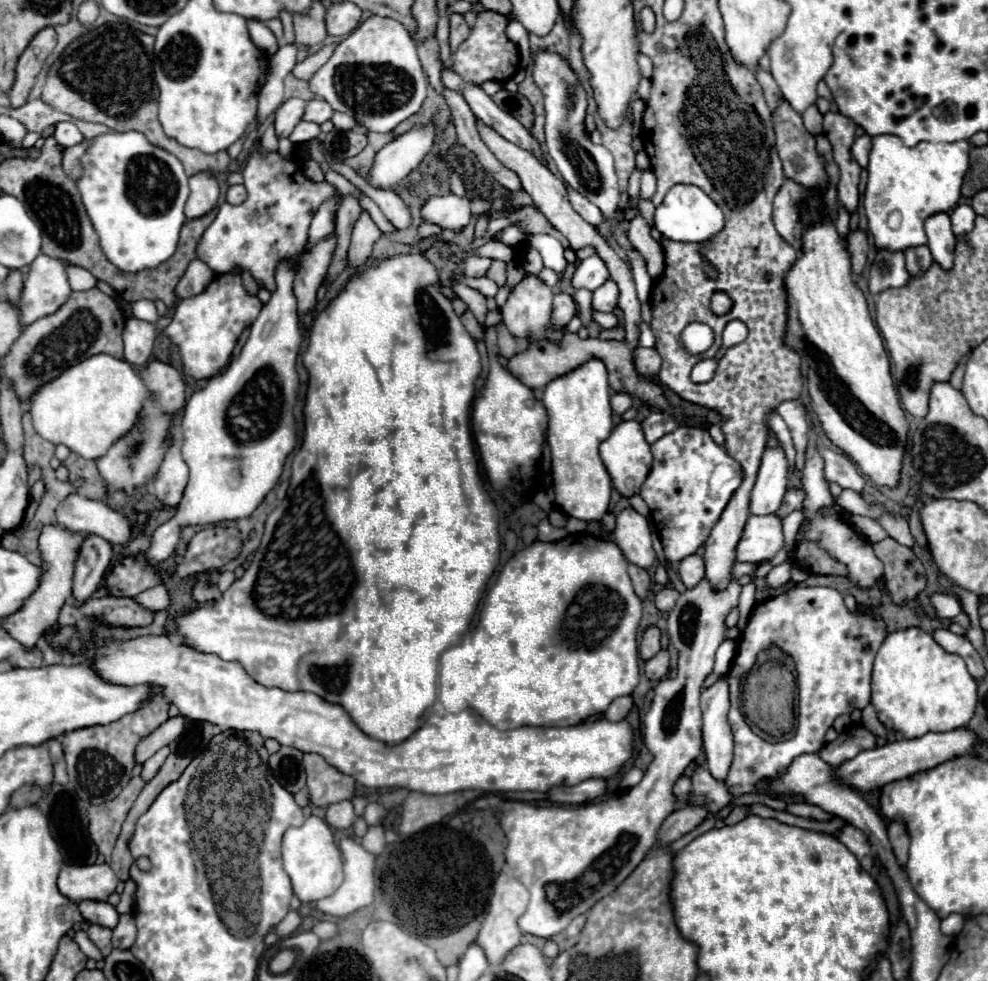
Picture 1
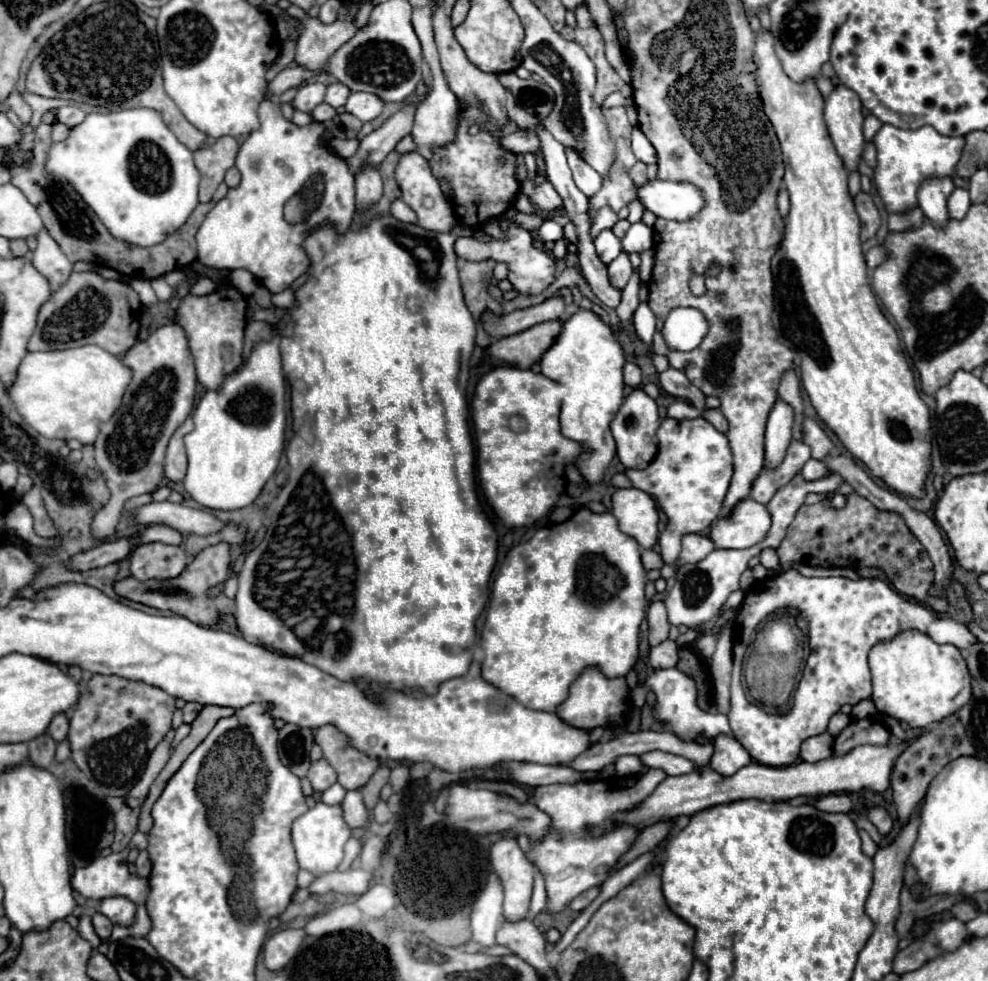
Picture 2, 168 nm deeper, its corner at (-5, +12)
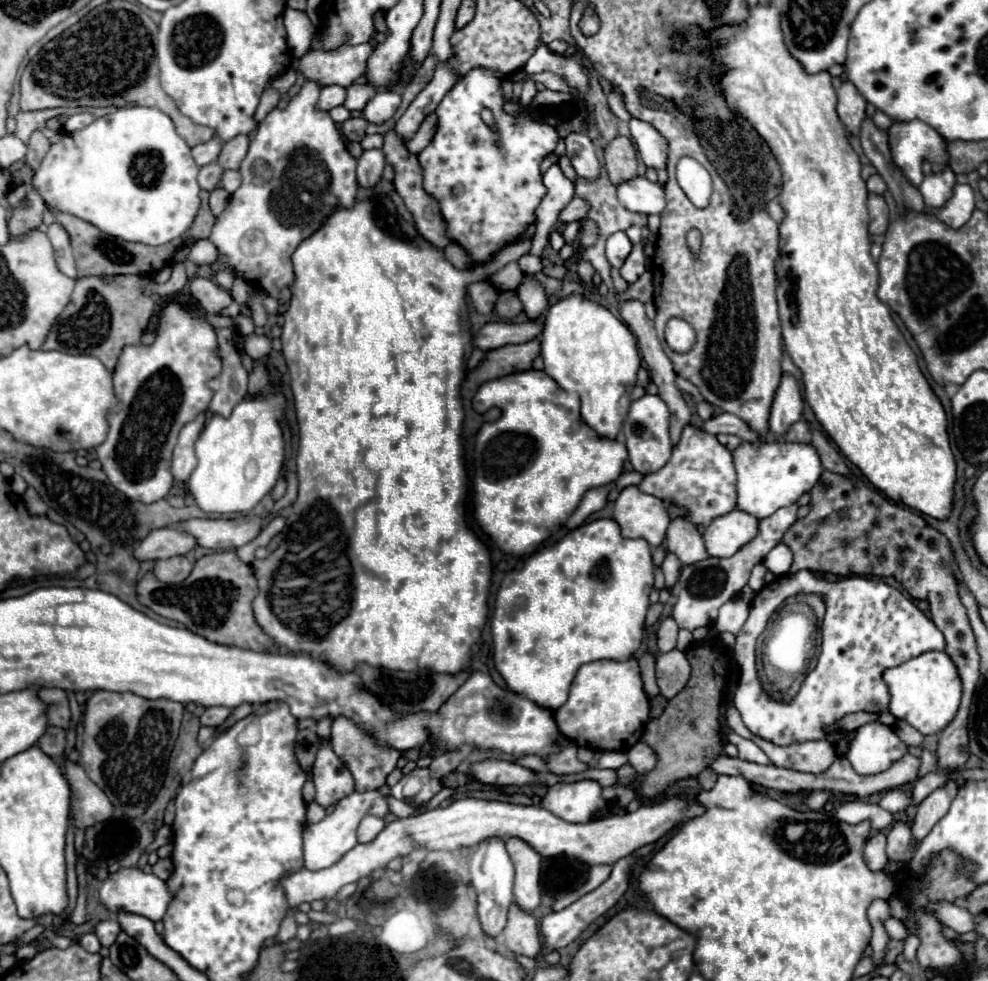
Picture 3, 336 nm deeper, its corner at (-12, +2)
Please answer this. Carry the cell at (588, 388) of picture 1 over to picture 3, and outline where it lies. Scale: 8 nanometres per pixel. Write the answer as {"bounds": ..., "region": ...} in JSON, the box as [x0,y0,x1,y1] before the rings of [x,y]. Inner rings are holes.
{"bounds":[540,296,640,438],"region":[[[568,296],[554,306],[550,306],[550,312],[544,320],[544,330],[540,334],[542,342],[542,360],[544,360],[544,372],[558,382],[564,390],[576,390],[580,394],[582,402],[582,420],[588,424],[600,438],[618,438],[622,422],[628,414],[628,408],[632,404],[632,390],[636,386],[636,372],[640,368],[640,354],[636,346],[636,338],[624,326],[624,322],[614,316],[608,308],[594,304],[582,296]]]}

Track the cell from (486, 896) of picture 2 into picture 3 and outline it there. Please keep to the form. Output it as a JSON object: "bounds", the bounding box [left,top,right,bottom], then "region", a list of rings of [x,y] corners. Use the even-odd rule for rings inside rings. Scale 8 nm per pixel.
{"bounds":[470,842,514,938],"region":[[[482,842],[480,846],[476,846],[476,852],[470,858],[470,884],[476,890],[476,912],[482,930],[492,938],[496,938],[508,922],[508,910],[514,904],[512,882],[514,882],[514,866],[508,858],[504,842]]]}

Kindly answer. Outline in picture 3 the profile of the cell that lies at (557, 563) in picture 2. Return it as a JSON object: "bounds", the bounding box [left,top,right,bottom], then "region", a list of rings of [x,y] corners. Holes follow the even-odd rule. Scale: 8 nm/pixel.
{"bounds":[492,520,654,710],"region":[[[594,520],[568,532],[558,542],[536,550],[522,570],[512,570],[504,576],[492,618],[496,670],[512,692],[542,708],[558,710],[568,700],[570,684],[582,664],[594,660],[624,662],[636,656],[642,644],[652,586],[654,564],[648,542],[622,538],[614,520]]]}

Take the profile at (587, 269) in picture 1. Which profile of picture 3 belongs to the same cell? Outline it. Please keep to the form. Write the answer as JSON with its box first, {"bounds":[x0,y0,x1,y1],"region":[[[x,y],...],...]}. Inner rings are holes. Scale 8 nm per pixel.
{"bounds":[606,232,632,268],"region":[[[616,232],[606,240],[606,258],[612,268],[620,268],[632,250],[632,242],[626,232]]]}

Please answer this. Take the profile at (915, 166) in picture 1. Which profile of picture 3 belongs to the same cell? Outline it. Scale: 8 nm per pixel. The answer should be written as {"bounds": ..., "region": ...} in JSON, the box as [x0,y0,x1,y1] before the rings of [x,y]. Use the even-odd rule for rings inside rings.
{"bounds":[888,120,950,186],"region":[[[912,120],[912,122],[894,122],[890,132],[888,132],[888,142],[890,142],[890,150],[892,150],[892,162],[902,170],[902,174],[906,176],[906,180],[912,186],[920,186],[924,180],[924,162],[930,162],[932,172],[942,172],[944,168],[948,168],[950,164],[950,156],[944,144],[944,138],[926,122],[920,120]]]}

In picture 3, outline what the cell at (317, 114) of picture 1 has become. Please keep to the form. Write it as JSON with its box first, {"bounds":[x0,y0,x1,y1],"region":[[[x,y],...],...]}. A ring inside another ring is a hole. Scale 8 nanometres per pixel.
{"bounds":[344,84,376,110],"region":[[[352,84],[352,86],[348,86],[344,108],[348,108],[348,110],[362,110],[366,106],[366,102],[374,94],[376,94],[376,90],[372,90],[372,86],[368,86],[368,84]]]}

